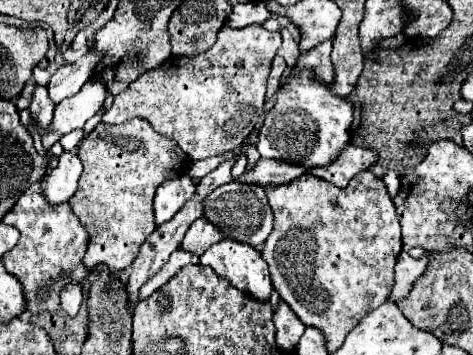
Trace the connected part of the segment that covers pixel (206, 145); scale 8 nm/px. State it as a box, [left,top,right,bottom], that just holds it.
[105,26,281,160]

